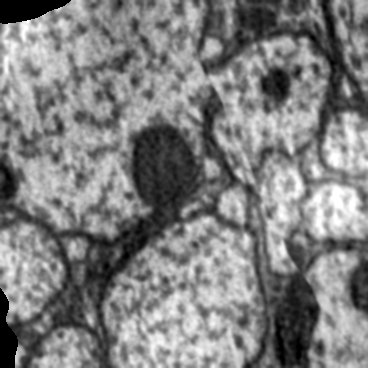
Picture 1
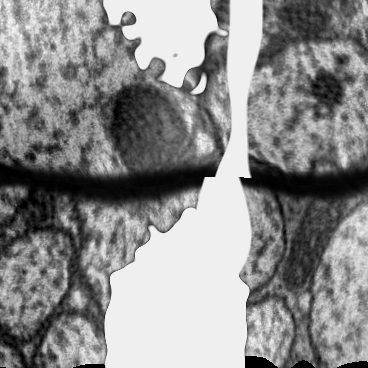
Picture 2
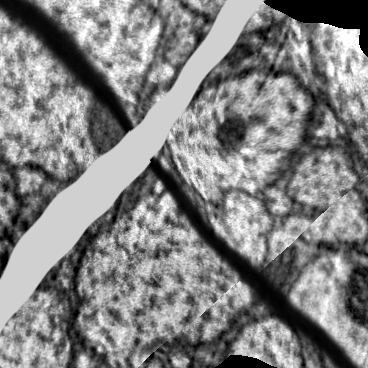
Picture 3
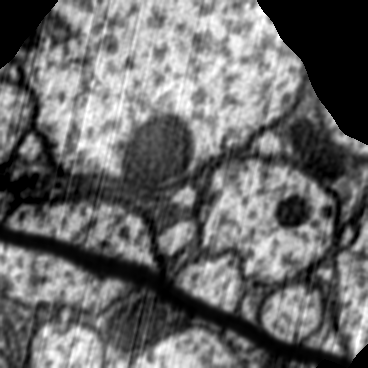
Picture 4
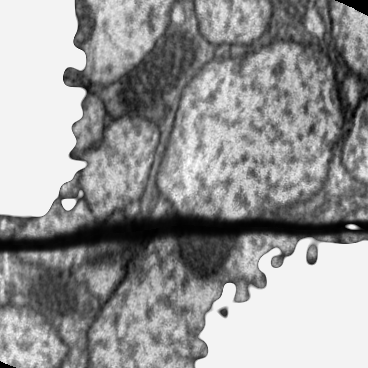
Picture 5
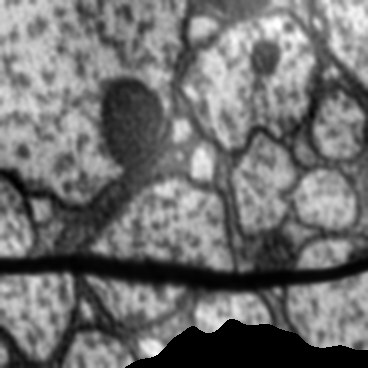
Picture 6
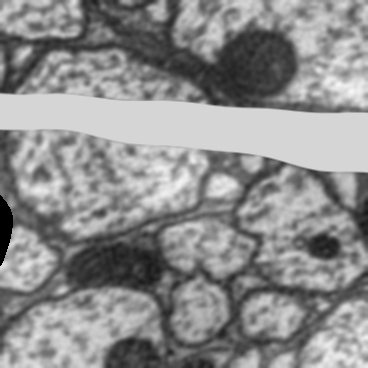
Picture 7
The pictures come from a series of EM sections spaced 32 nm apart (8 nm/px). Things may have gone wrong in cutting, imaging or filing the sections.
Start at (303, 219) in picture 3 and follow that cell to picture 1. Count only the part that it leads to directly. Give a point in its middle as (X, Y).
(336, 213)

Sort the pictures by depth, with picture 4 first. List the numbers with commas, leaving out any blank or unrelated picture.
4, 6, 7, 5, 2, 1, 3

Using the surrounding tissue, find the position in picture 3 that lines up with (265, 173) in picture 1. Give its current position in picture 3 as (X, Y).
(229, 209)

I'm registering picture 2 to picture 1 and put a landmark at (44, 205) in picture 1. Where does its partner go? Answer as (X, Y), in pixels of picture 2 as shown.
(21, 159)

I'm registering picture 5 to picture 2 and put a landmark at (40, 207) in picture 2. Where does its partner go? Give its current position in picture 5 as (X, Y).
(353, 199)

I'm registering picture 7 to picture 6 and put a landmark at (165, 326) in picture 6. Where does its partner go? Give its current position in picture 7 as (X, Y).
(6, 189)

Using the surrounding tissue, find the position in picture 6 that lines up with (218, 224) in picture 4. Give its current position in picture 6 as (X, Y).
(224, 124)

